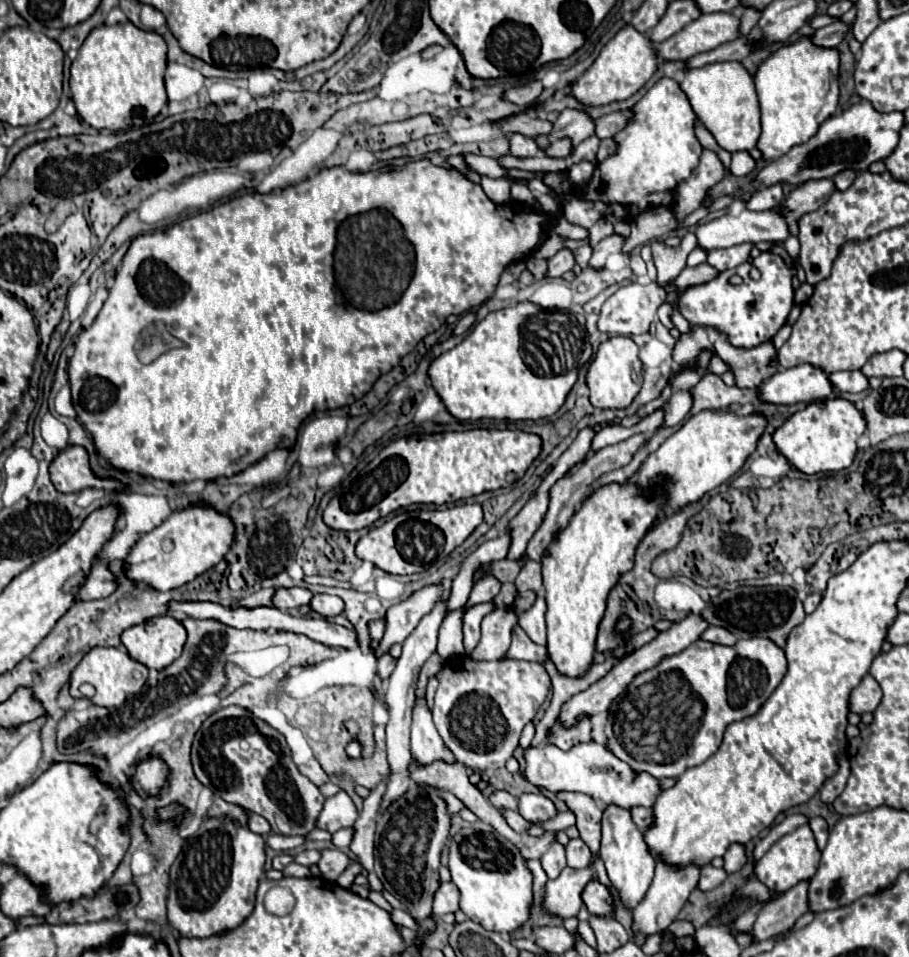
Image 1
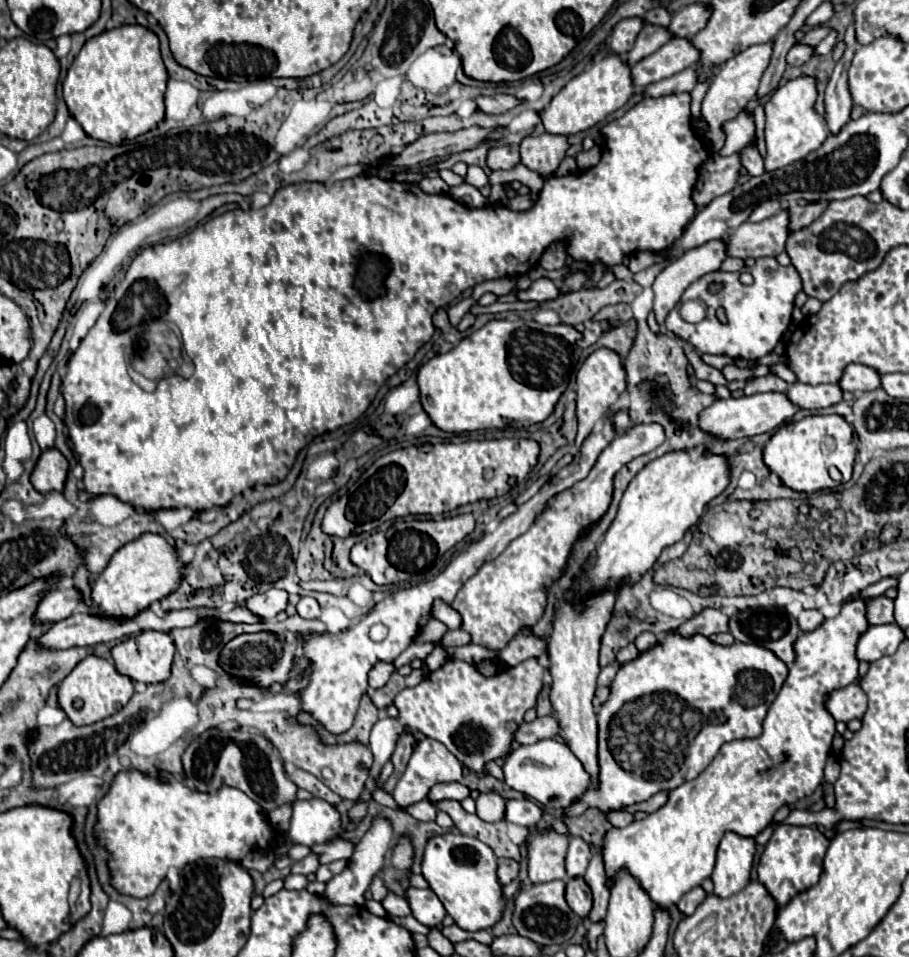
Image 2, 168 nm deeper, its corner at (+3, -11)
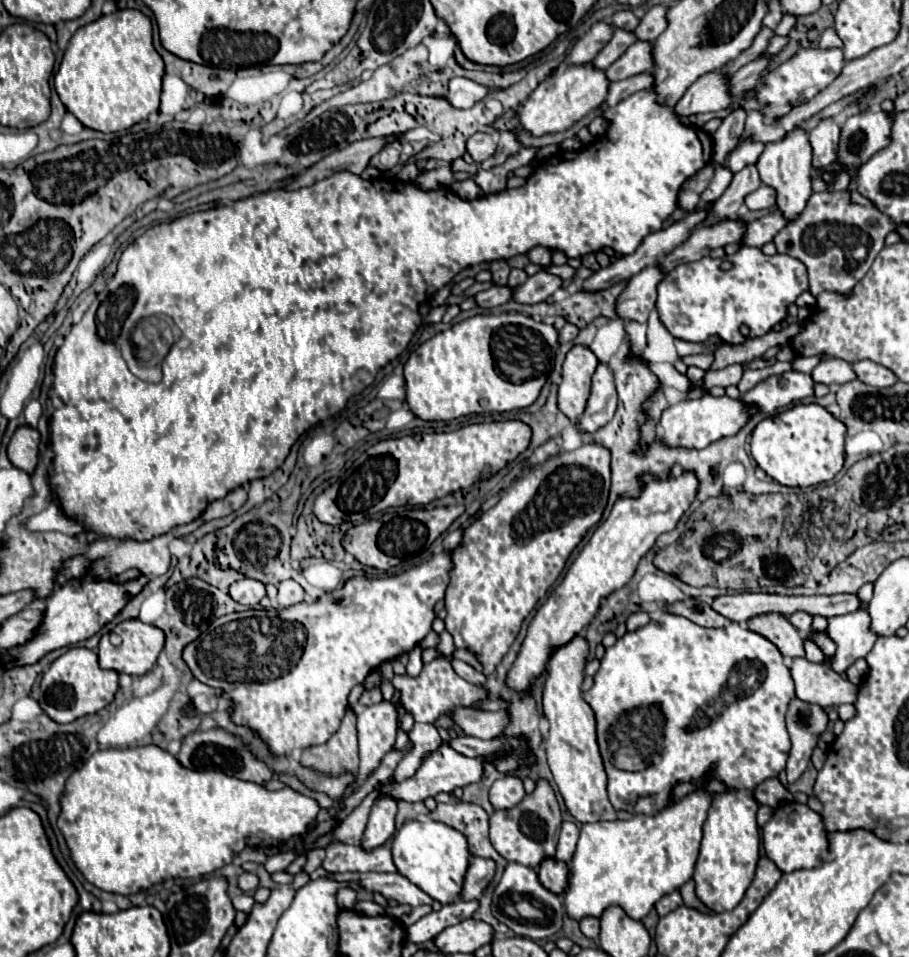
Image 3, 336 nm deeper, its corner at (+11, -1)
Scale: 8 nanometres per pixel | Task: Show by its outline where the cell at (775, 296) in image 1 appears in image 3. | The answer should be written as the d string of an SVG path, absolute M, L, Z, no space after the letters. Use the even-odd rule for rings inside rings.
M740 246L732 256L706 256L698 262L676 266L658 284L656 310L668 332L680 340L706 342L710 336L722 334L722 342L742 344L748 338L764 336L780 324L786 318L788 306L804 290L808 290L808 276L800 260L786 254L766 256L760 248Z

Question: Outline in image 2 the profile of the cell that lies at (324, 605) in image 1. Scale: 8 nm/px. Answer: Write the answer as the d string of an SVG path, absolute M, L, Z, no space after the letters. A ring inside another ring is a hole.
M304 596L300 602L298 602L298 614L306 620L314 620L314 618L320 618L320 604L310 598L310 596Z

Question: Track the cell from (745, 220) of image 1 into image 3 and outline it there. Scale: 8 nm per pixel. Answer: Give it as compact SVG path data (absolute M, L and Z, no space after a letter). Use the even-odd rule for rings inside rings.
M648 266L632 276L616 300L616 314L622 320L646 322L656 304L656 286L664 278L658 266Z

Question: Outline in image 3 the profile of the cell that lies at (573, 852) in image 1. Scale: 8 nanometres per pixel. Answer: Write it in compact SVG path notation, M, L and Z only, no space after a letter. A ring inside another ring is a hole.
M562 822L562 830L560 830L560 840L558 840L558 850L556 850L556 858L562 862L570 862L572 854L576 850L578 844L578 826L574 822Z

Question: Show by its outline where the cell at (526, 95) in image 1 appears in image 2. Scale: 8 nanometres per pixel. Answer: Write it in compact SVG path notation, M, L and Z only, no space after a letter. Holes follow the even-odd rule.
M494 94L494 96L478 96L476 98L478 108L486 114L504 114L512 108L516 108L518 104L522 104L522 100L518 100L512 94Z

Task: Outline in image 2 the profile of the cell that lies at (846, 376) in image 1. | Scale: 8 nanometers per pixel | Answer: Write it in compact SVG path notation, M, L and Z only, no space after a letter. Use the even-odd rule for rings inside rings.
M792 384L788 388L788 398L800 406L800 408L808 408L808 410L816 410L816 408L828 408L834 406L838 402L842 402L842 388L838 384L818 384L818 386L810 386L810 384Z

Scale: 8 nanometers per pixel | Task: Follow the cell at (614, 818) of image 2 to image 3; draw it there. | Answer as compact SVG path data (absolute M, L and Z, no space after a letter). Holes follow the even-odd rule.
M576 636L570 644L558 648L550 662L544 684L544 716L550 722L546 740L548 766L568 812L582 824L598 820L616 820L616 810L606 796L606 772L596 744L596 720L592 708L582 698L582 670L586 666L588 642Z

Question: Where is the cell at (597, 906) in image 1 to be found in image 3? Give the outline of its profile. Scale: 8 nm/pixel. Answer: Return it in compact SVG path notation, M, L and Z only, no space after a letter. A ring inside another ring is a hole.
M546 858L538 866L538 880L554 894L562 894L568 886L568 864L556 858Z

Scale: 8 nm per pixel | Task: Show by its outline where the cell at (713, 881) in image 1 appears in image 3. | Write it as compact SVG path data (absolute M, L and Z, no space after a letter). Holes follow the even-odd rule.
M676 890L676 892L672 892L672 894L664 896L664 898L660 898L660 902L656 902L654 908L656 908L658 916L666 916L668 912L676 910L680 904L682 904L682 896L680 896L680 892Z

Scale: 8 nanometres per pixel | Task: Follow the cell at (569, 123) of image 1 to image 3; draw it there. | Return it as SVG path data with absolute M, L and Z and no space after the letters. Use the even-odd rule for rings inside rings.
M504 130L504 132L500 134L498 146L496 146L496 154L494 154L492 158L484 160L484 162L480 164L480 168L482 168L482 170L488 170L488 168L492 168L492 166L498 166L498 164L502 164L510 154L516 154L518 150L520 150L520 144L516 142L514 134L508 132L508 130Z

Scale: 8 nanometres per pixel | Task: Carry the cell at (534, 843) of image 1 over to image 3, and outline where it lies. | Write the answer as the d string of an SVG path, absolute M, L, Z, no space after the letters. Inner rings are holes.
M472 858L468 864L468 874L464 874L464 890L460 892L462 900L476 900L480 898L482 890L490 884L494 876L494 862L484 858Z

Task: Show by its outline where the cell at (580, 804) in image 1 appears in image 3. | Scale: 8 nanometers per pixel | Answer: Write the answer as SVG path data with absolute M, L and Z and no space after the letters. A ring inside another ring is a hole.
M584 918L580 920L580 930L584 936L592 938L592 940L598 940L600 936L600 922L596 918Z

